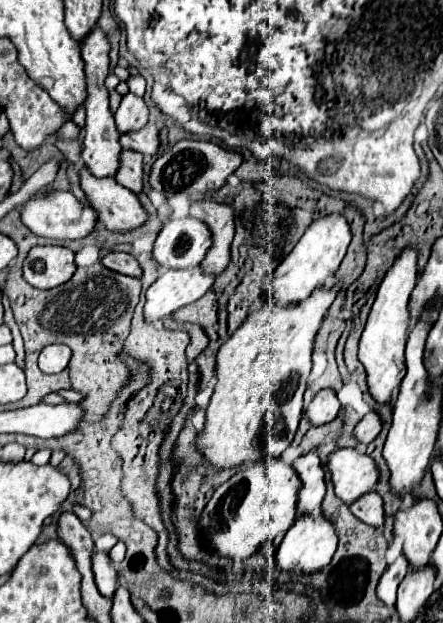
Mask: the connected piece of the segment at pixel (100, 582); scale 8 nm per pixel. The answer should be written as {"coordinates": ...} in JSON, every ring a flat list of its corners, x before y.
{"coordinates":[[93,549,91,557,91,569,95,575,95,585,103,597,113,597,117,589,117,571,109,559,107,551,97,551]]}

